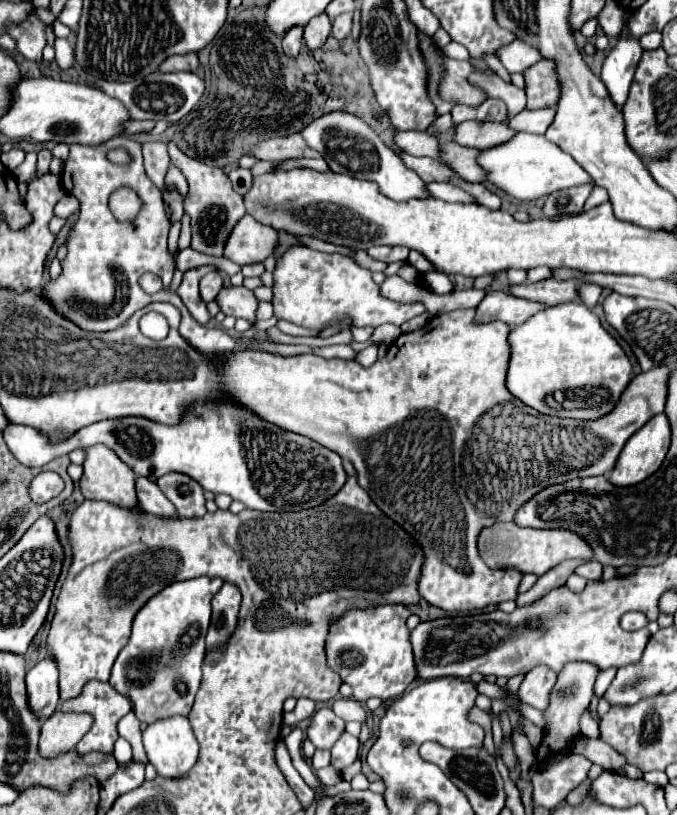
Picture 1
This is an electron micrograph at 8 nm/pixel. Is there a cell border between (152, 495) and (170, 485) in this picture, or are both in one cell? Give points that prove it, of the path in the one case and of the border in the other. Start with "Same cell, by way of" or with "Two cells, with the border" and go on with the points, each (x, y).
Two cells, with the border (156, 480), (159, 489), (163, 491), (165, 497), (170, 499), (171, 503), (175, 506), (178, 518)

